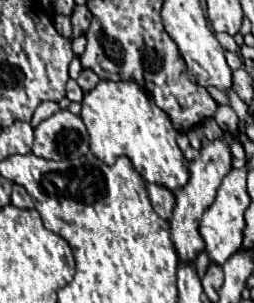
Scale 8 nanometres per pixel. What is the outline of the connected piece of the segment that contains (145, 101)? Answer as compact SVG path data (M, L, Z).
M101 80L85 94L81 106L81 118L91 138L91 152L99 160L113 164L119 156L127 156L143 180L161 184L173 192L187 184L187 160L175 142L177 132L173 130L169 116L157 108L151 96L135 82Z

